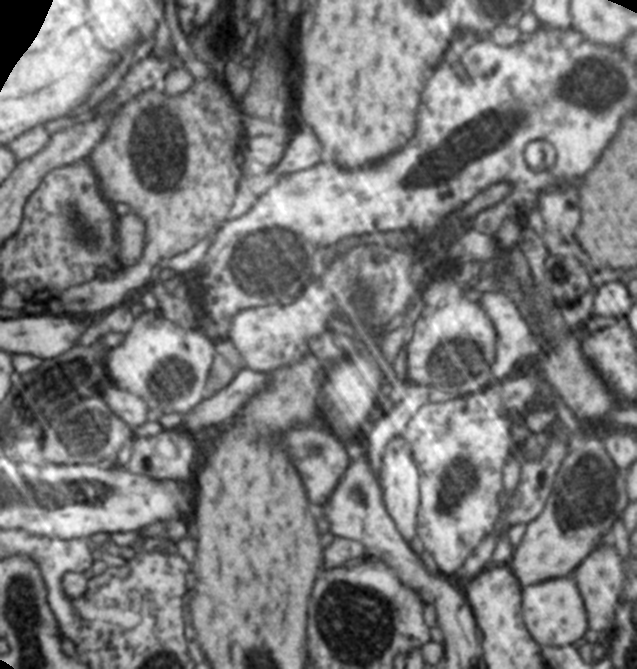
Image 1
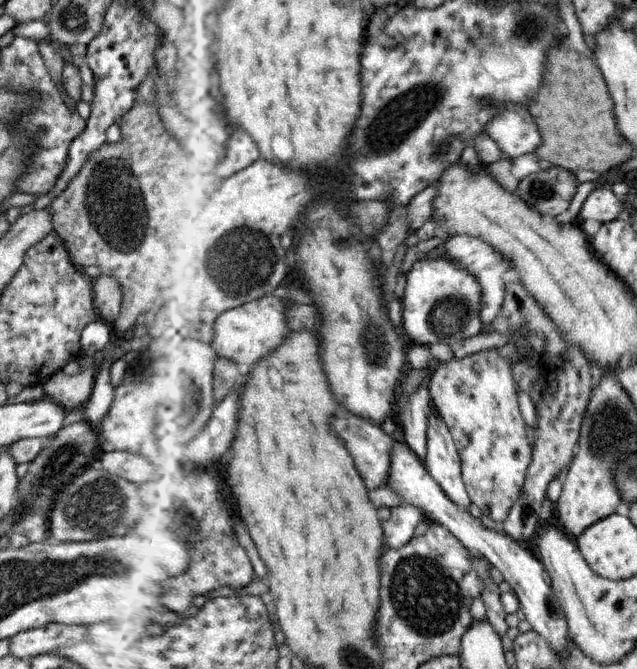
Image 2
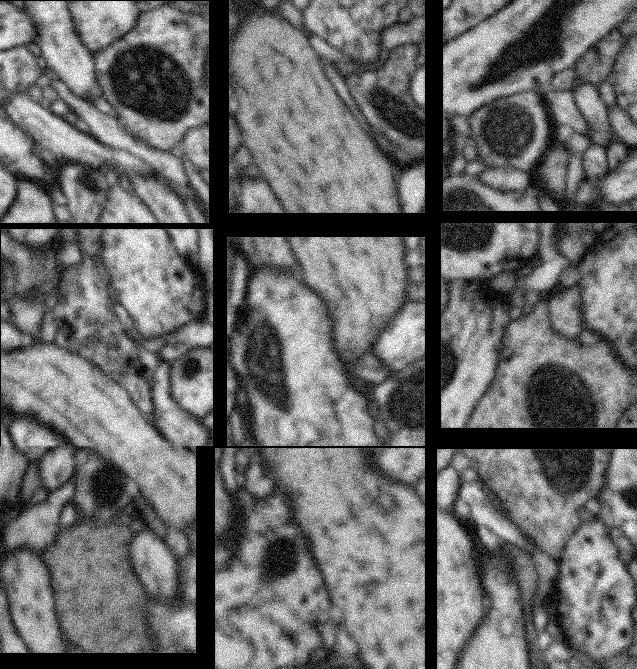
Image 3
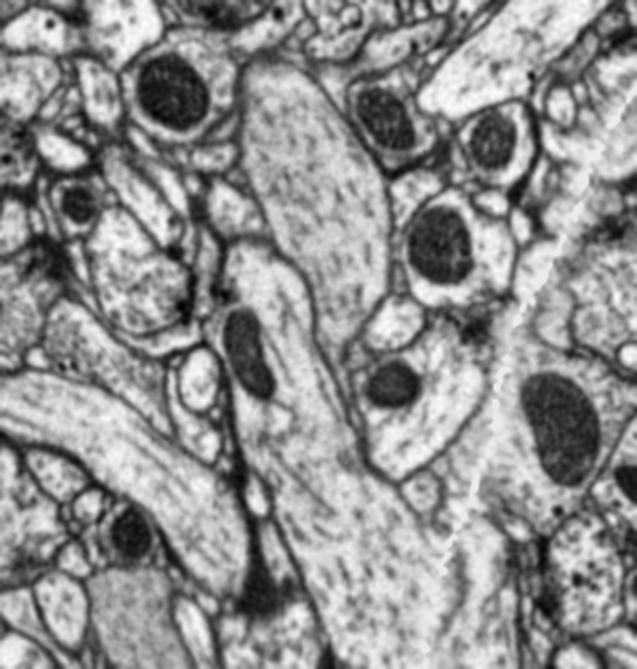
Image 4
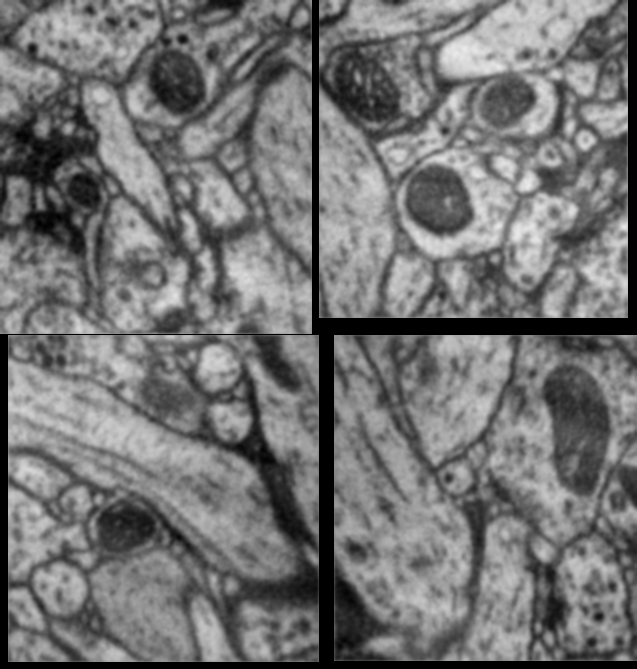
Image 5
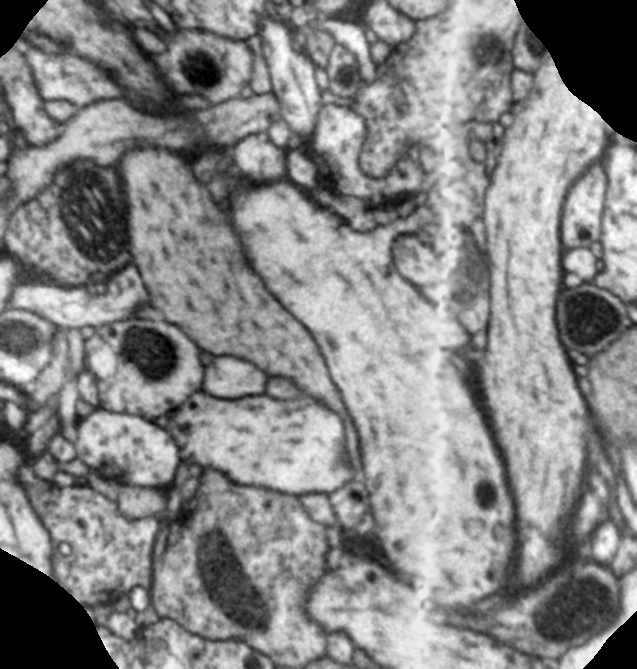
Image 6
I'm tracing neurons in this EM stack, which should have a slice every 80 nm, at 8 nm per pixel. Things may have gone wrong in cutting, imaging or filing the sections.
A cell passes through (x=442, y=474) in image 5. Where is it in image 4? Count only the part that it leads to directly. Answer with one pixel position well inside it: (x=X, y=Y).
(x=423, y=490)

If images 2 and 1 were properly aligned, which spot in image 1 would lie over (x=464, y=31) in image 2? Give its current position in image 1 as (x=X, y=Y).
(x=534, y=75)

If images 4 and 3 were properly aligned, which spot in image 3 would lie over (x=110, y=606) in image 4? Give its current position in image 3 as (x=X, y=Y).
(x=77, y=581)

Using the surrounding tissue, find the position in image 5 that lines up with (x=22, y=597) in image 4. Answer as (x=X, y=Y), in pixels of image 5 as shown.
(x=18, y=588)

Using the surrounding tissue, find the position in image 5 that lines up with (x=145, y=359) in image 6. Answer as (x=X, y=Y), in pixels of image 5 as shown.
(x=449, y=198)

